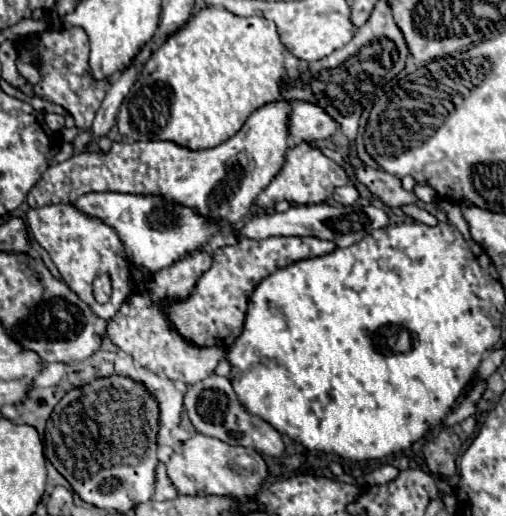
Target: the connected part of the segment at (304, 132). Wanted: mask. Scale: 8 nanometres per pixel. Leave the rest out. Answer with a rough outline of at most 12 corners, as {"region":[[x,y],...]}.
{"region":[[315,104],[291,106],[291,138],[331,138],[339,126]]}

